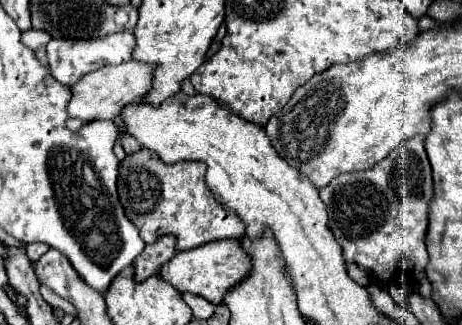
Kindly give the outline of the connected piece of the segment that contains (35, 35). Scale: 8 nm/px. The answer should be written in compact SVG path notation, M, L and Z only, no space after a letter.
M31 29L29 33L23 33L23 35L21 35L21 39L23 39L23 43L25 43L27 47L37 49L37 47L41 47L41 45L47 45L47 43L49 43L49 39L51 39L51 35L49 35L47 31Z

